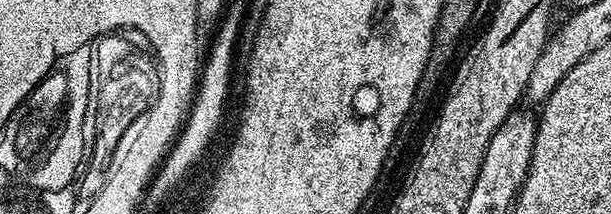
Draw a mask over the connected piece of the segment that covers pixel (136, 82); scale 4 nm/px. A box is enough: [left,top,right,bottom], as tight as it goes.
[82,54,162,196]

